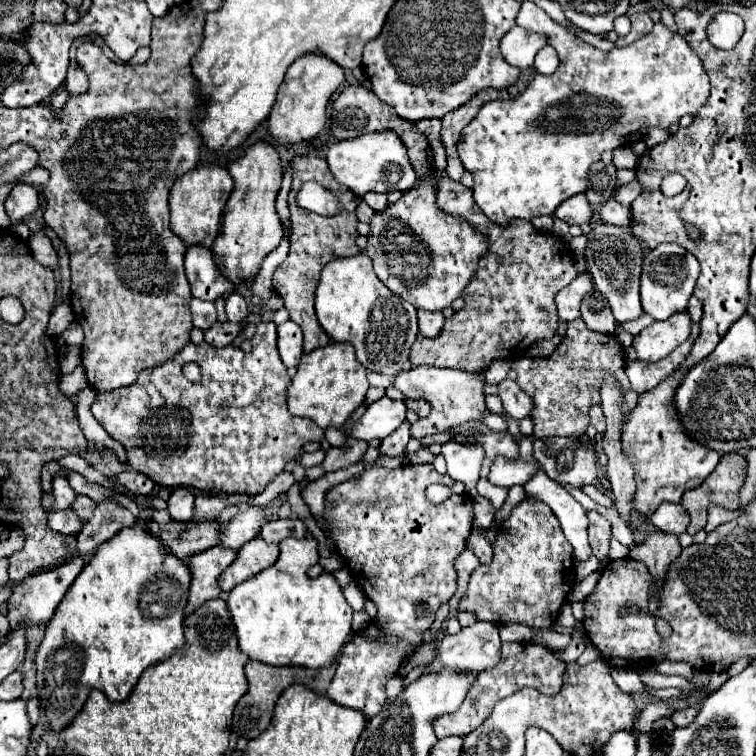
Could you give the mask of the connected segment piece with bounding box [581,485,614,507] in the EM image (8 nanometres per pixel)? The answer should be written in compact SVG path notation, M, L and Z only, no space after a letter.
M595 485L583 486L582 491L586 493L590 498L602 506L612 507L614 506L614 501L607 497L602 490L600 490Z

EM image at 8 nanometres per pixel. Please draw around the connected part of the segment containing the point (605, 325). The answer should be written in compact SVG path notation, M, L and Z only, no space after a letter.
M596 288L582 298L580 312L582 312L582 320L584 320L588 330L604 332L604 334L614 334L618 322L612 316L608 300Z

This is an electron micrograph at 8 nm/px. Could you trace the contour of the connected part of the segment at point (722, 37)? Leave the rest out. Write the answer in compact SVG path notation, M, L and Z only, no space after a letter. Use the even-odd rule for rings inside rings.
M718 12L708 24L708 40L720 50L732 50L744 30L744 22L738 14Z

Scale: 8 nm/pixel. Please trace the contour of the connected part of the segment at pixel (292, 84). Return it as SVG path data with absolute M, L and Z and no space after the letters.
M306 54L298 58L286 72L284 84L278 90L276 104L268 116L268 132L278 144L296 144L304 140L316 138L316 134L326 124L326 106L330 96L340 88L344 82L344 70L326 60L326 56Z

